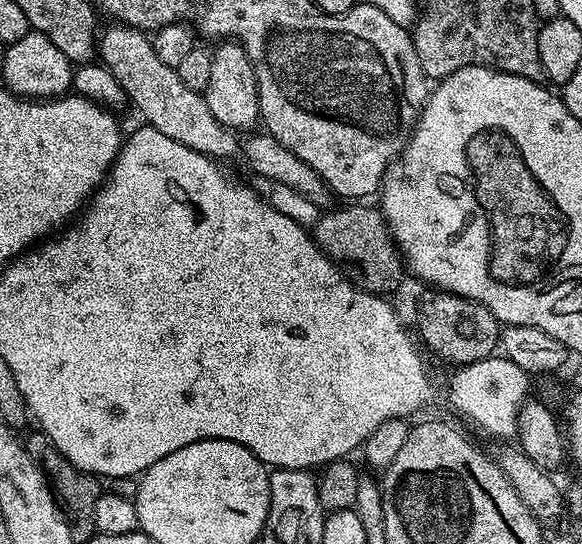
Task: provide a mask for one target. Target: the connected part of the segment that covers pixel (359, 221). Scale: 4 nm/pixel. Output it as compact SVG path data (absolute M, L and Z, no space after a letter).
M347 205L344 211L324 210L313 228L314 241L320 251L341 265L343 274L355 286L372 293L395 291L403 283L405 260L383 220L382 210L363 206L367 205Z

